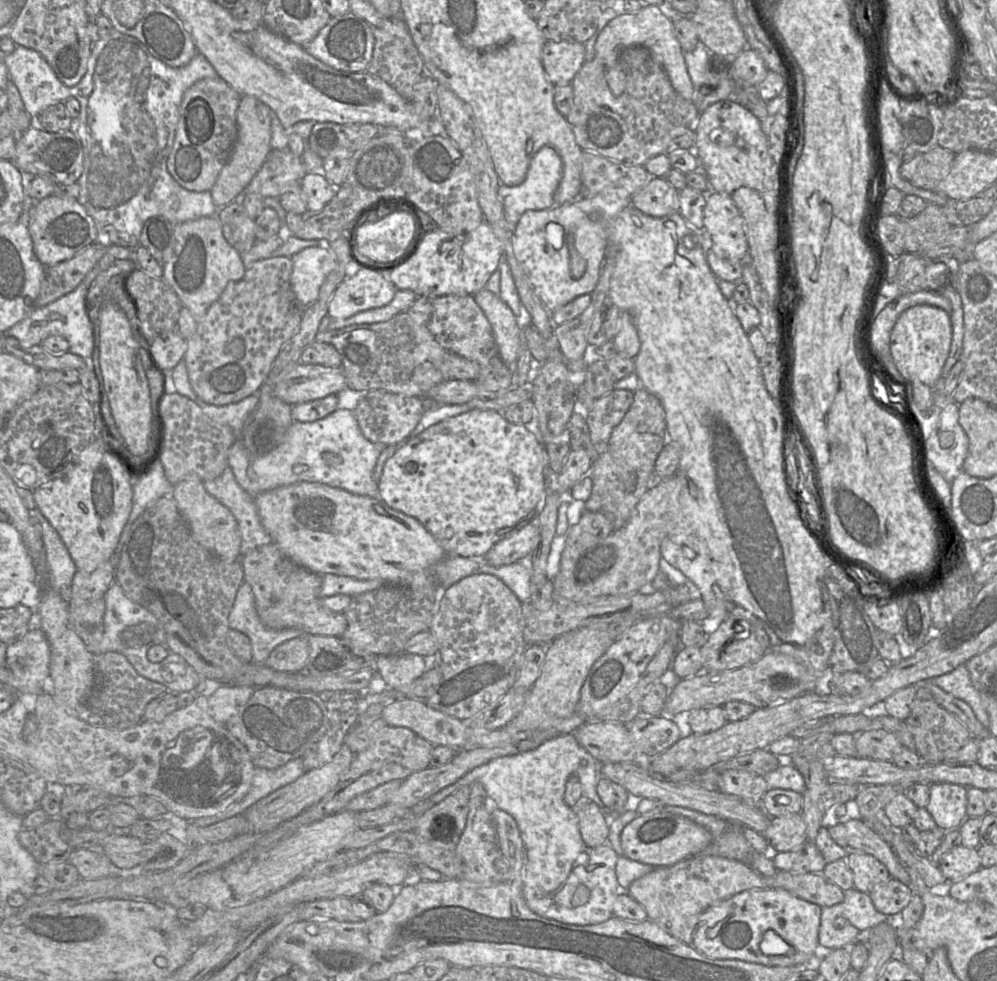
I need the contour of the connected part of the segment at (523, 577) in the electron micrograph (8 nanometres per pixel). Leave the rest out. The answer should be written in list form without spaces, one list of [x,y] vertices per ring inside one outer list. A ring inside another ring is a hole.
[[[520,561],[502,566],[481,563],[478,573],[492,574],[502,580],[517,596],[521,604],[530,601],[531,574]]]

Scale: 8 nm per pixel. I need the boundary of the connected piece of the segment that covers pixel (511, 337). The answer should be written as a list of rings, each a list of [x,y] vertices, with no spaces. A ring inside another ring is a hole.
[[[483,288],[473,296],[492,327],[501,360],[506,366],[514,366],[521,341],[519,321],[499,295]]]

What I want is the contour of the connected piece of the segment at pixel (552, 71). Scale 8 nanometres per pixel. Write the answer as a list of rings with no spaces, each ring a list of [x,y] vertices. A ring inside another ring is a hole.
[[[546,41],[542,49],[542,64],[548,80],[554,86],[571,84],[585,62],[585,45],[569,41]]]

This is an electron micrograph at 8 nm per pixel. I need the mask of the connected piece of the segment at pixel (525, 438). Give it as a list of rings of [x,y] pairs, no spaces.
[[[471,409],[427,428],[402,445],[385,462],[378,490],[384,503],[417,519],[447,554],[485,556],[505,536],[536,522],[546,494],[547,466],[544,444],[526,426],[507,421],[499,411]]]

